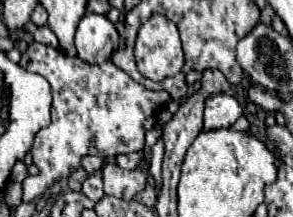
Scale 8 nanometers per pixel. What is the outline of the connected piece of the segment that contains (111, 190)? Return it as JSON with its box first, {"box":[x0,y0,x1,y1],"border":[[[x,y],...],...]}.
{"box":[101,159,149,201],"border":[[[141,159],[135,169],[121,169],[117,165],[105,165],[101,173],[103,173],[103,183],[105,183],[105,195],[131,201],[147,185],[149,161]]]}

